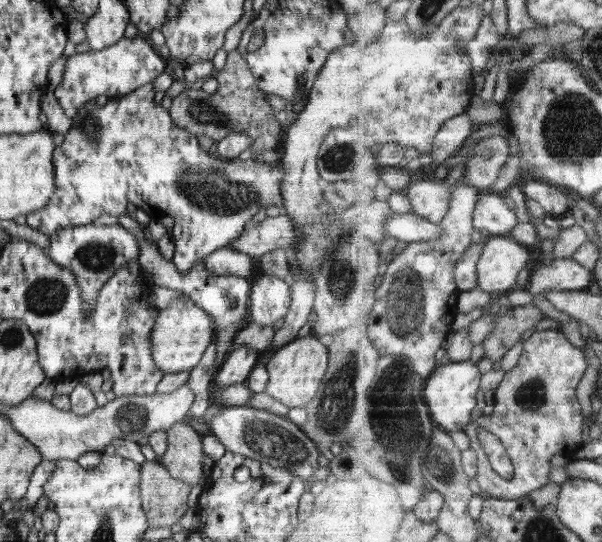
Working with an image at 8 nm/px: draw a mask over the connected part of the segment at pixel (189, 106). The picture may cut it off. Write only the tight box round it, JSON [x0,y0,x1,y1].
[169,50,282,159]

